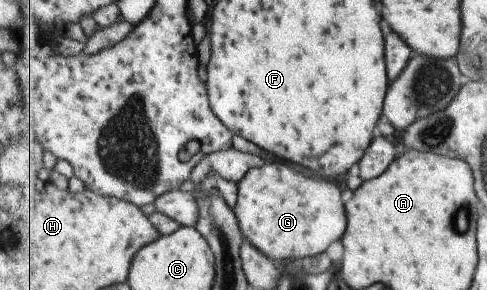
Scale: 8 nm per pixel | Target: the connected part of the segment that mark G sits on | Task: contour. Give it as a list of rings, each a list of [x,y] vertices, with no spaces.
[[[269,162],[263,168],[251,169],[245,175],[238,188],[235,212],[239,217],[239,226],[245,241],[255,246],[272,261],[281,264],[284,261],[300,261],[307,256],[321,254],[335,240],[343,238],[348,227],[348,218],[345,216],[346,204],[343,204],[343,199],[337,184],[307,176],[307,174],[299,172],[297,168],[287,166],[287,164]]]

